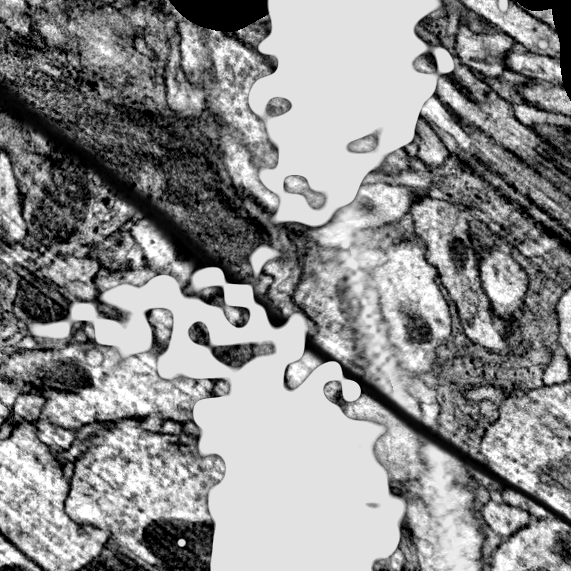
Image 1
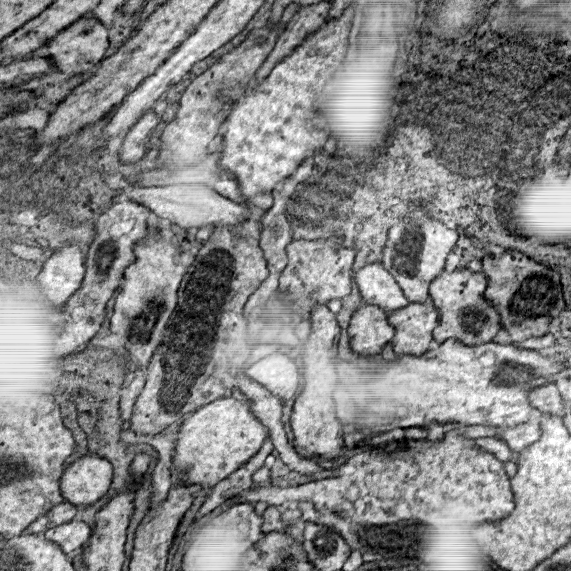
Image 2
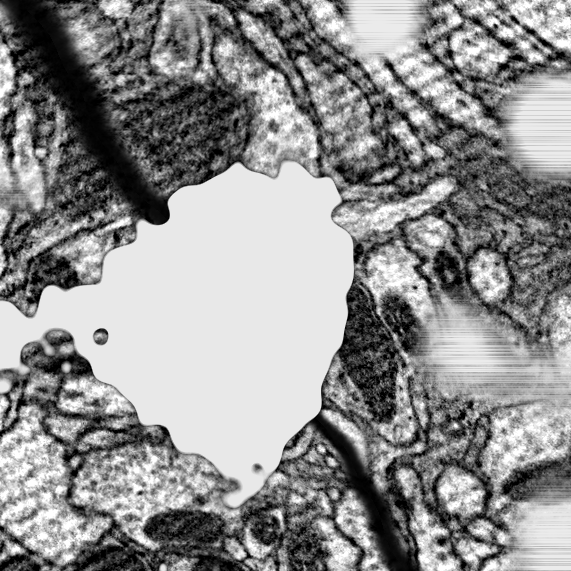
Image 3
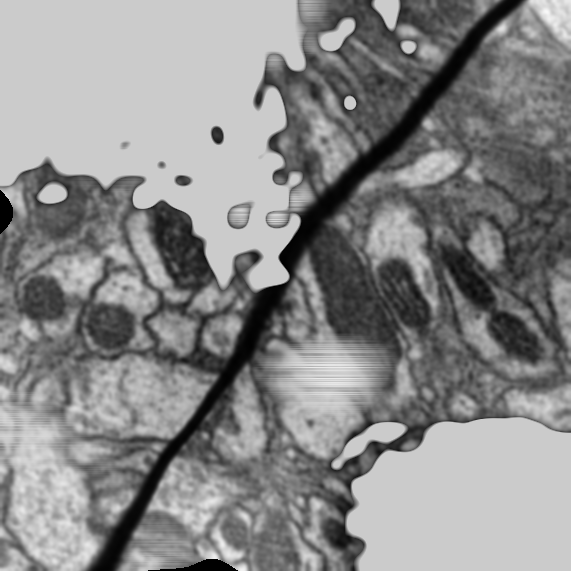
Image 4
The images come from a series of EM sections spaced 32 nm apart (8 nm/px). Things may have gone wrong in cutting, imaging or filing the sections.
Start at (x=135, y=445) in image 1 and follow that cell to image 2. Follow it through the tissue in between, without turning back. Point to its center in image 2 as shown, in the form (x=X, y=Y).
(x=406, y=500)

